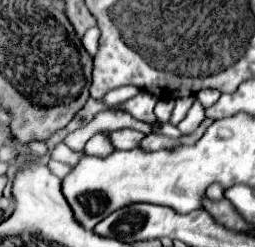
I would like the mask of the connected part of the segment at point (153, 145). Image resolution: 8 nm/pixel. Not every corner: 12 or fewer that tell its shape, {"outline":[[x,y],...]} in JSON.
{"outline":[[150,133],[140,141],[140,149],[160,151],[178,147],[178,139]]}

